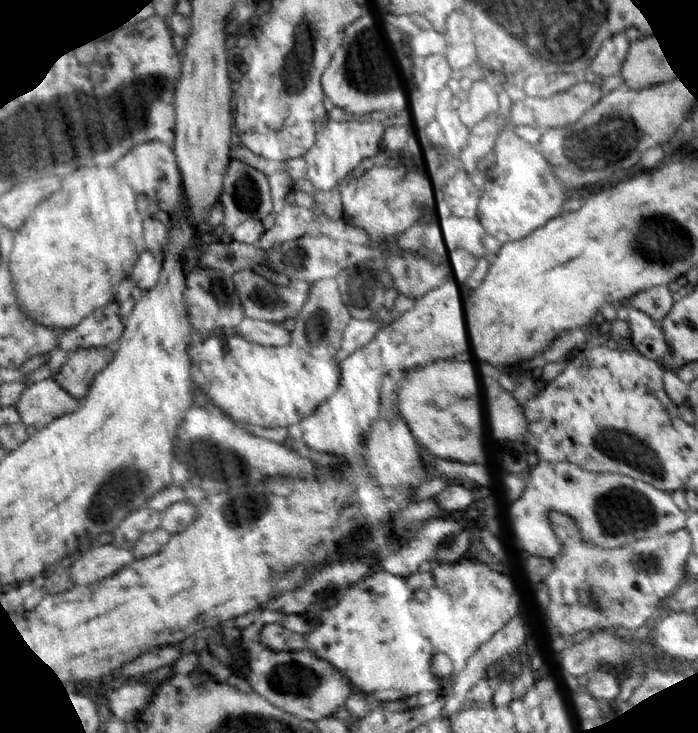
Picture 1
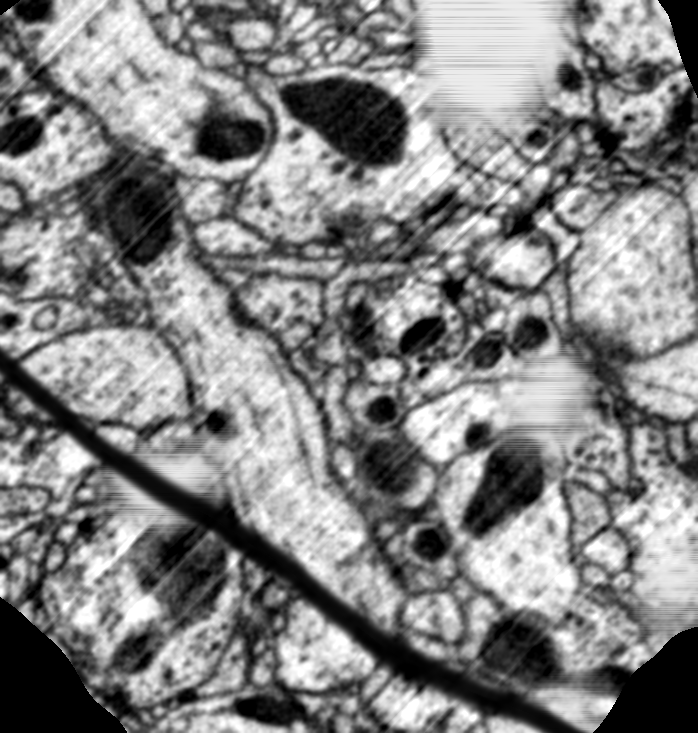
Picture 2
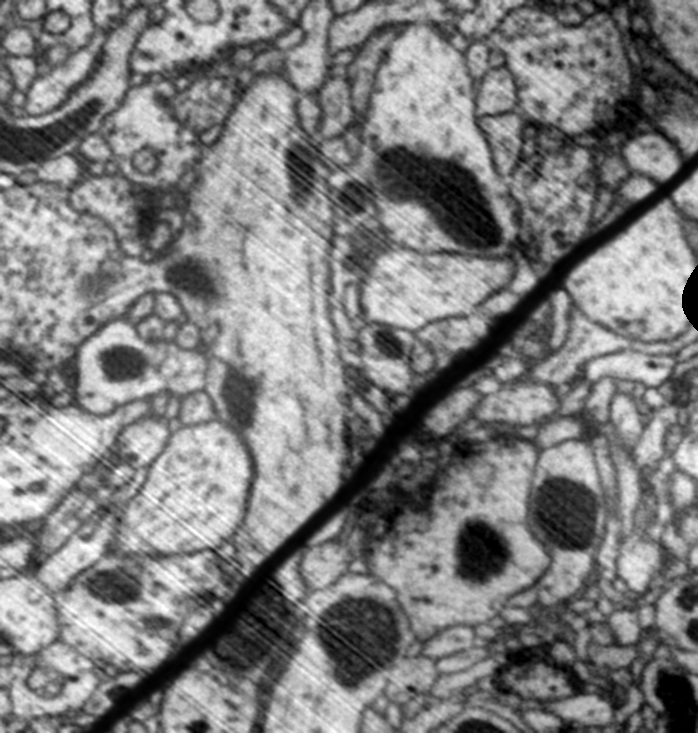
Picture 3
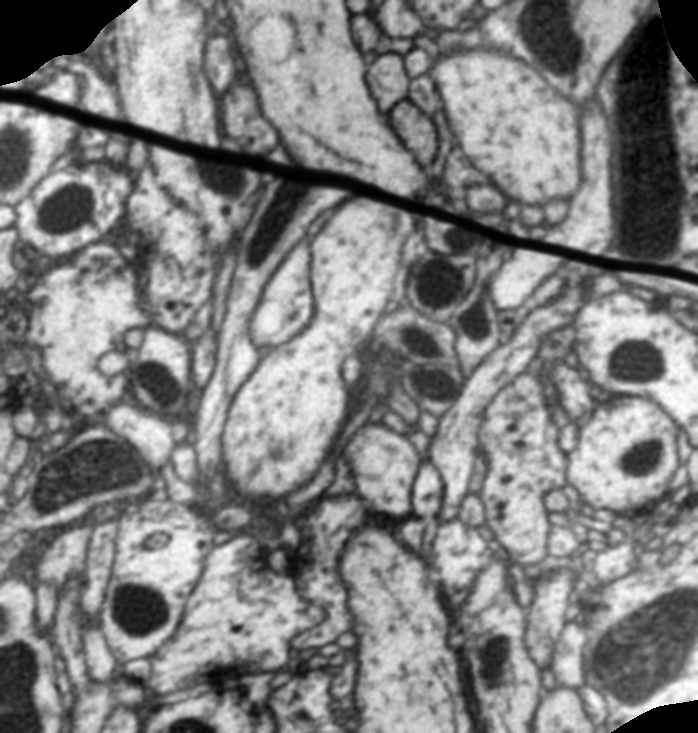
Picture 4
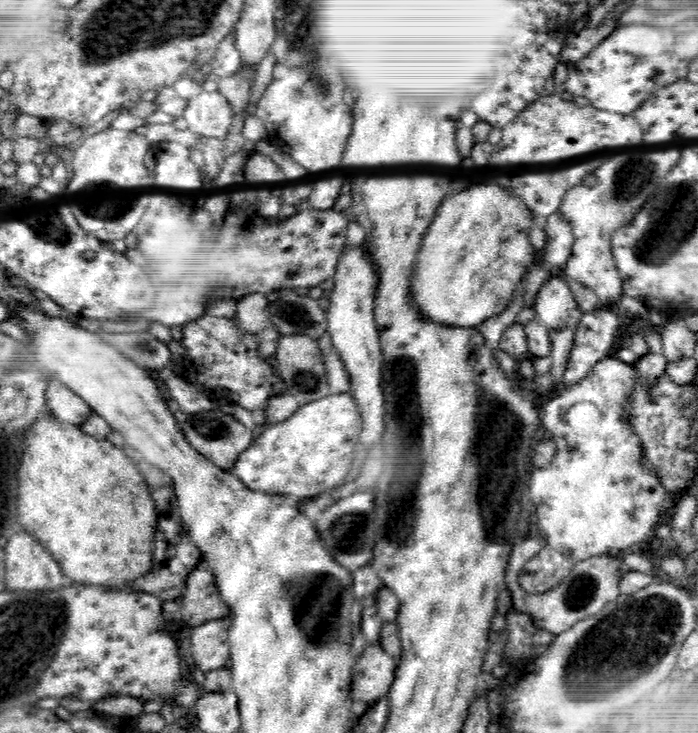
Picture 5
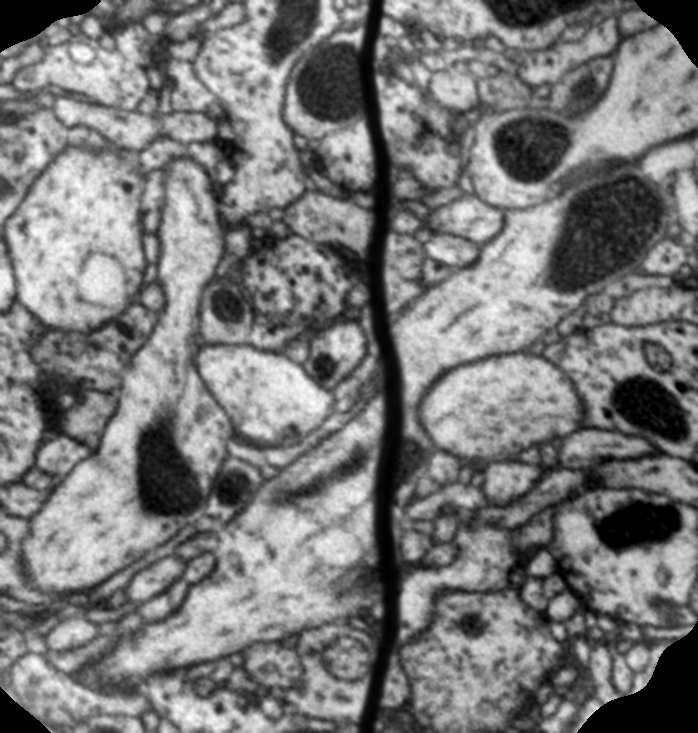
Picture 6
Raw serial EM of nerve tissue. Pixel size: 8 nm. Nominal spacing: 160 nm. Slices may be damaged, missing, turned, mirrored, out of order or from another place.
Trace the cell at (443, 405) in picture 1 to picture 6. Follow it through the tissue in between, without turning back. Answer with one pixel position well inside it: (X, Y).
(503, 403)

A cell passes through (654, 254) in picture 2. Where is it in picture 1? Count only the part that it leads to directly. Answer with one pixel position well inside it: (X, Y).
(77, 246)

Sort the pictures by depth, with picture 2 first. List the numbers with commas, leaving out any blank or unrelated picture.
2, 3, 6, 5, 1, 4

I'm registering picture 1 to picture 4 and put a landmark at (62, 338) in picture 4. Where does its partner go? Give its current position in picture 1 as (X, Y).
(428, 643)

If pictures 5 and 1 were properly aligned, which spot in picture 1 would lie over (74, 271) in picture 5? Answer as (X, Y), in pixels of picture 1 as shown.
(277, 93)

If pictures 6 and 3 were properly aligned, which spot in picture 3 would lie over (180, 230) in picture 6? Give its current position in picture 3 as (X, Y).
(554, 310)

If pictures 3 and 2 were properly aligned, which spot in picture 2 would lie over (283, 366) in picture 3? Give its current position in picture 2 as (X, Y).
(277, 439)

